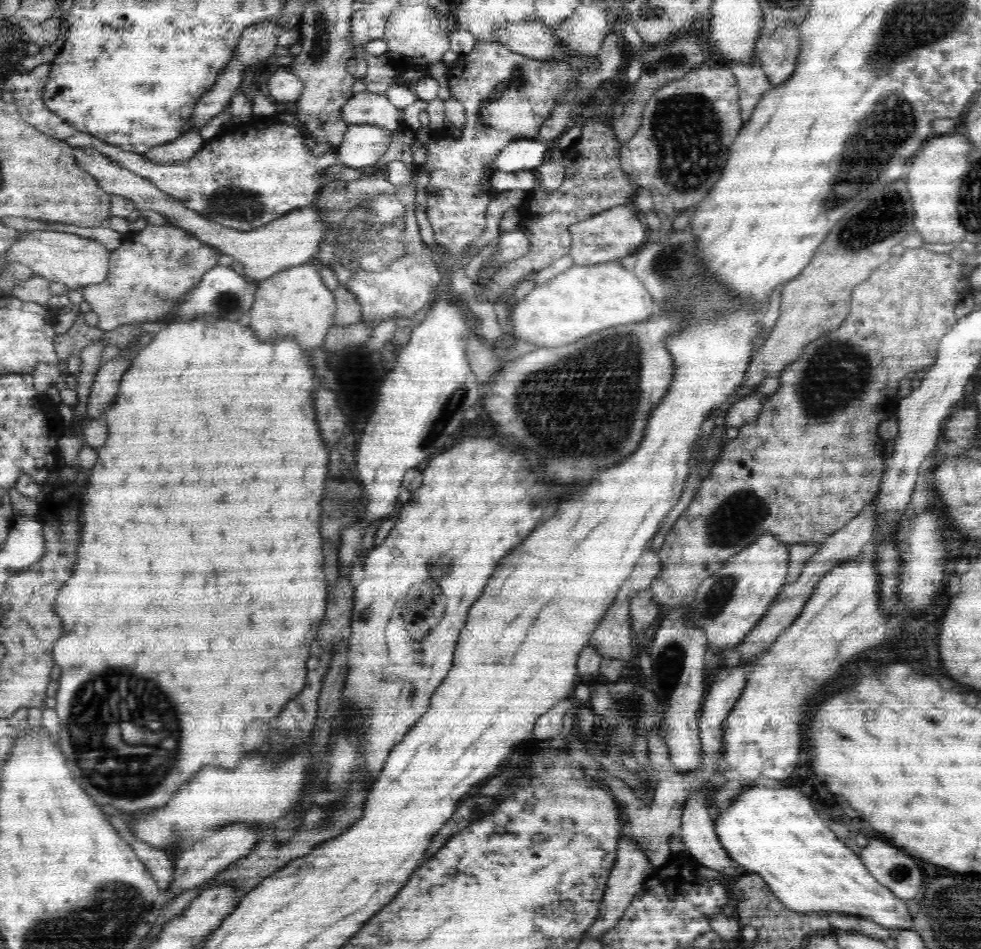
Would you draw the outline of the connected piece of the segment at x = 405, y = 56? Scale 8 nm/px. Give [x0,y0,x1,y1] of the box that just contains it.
[383,3,451,67]

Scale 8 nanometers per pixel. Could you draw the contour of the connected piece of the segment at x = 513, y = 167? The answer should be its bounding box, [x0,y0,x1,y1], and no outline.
[494,138,550,173]

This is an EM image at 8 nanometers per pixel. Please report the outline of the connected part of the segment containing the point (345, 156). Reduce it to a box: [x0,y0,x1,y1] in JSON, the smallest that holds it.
[334,124,392,168]

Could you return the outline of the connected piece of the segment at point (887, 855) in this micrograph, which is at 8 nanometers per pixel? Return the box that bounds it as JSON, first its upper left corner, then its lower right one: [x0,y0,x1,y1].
[860,838,924,898]

